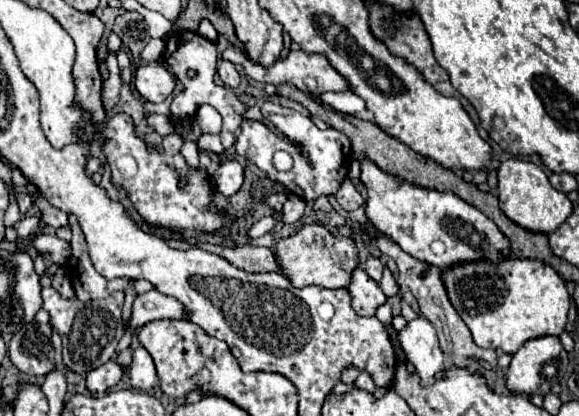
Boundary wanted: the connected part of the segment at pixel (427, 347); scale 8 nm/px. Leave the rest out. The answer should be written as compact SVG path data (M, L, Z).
M417 317L409 321L403 331L399 331L399 341L407 359L413 363L421 385L431 387L445 371L445 357L433 325L427 319Z

